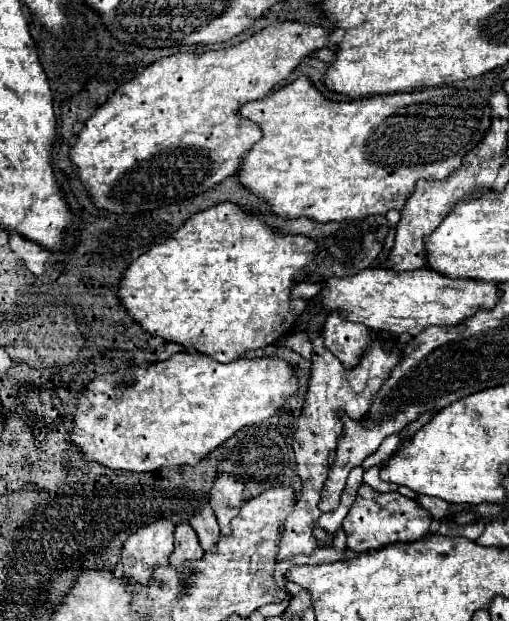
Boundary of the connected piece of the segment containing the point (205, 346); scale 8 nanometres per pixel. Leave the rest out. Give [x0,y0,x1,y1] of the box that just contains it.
[118,202,316,362]

